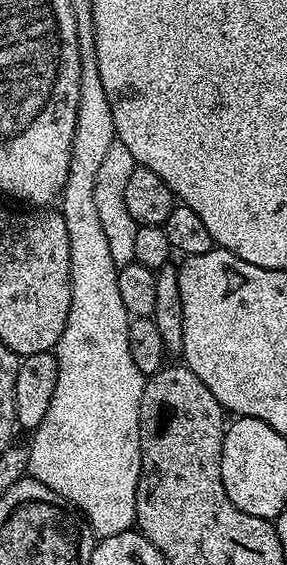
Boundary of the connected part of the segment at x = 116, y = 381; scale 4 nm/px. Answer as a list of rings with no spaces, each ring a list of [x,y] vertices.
[[[78,33],[78,55],[82,63],[78,119],[74,123],[70,171],[58,198],[59,212],[66,219],[66,235],[70,235],[70,315],[66,315],[66,327],[54,350],[58,363],[58,383],[54,383],[50,407],[46,415],[42,415],[28,445],[28,473],[73,505],[88,522],[93,534],[101,538],[118,535],[132,529],[136,523],[136,496],[140,478],[140,408],[146,375],[138,371],[130,355],[130,318],[126,307],[122,307],[118,291],[120,270],[114,263],[114,255],[110,255],[110,246],[106,243],[94,203],[94,178],[98,176],[110,143],[117,141],[114,111],[110,111],[110,99],[106,95],[106,87],[102,87],[102,75],[98,75],[98,53],[96,50],[84,53],[82,33]]]

